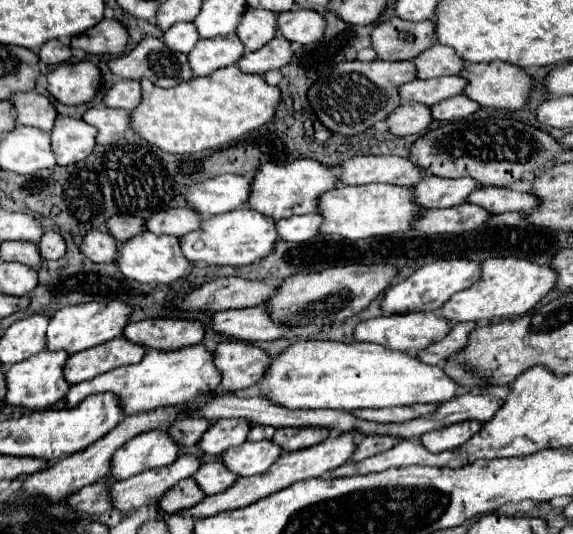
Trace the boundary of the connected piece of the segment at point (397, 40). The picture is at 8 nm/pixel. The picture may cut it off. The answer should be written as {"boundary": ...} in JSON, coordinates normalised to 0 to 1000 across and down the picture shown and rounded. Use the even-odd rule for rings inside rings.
{"boundary":[[[682,32],[651,54],[647,73],[661,110],[721,114],[731,99],[759,84],[759,39],[721,43]]]}

